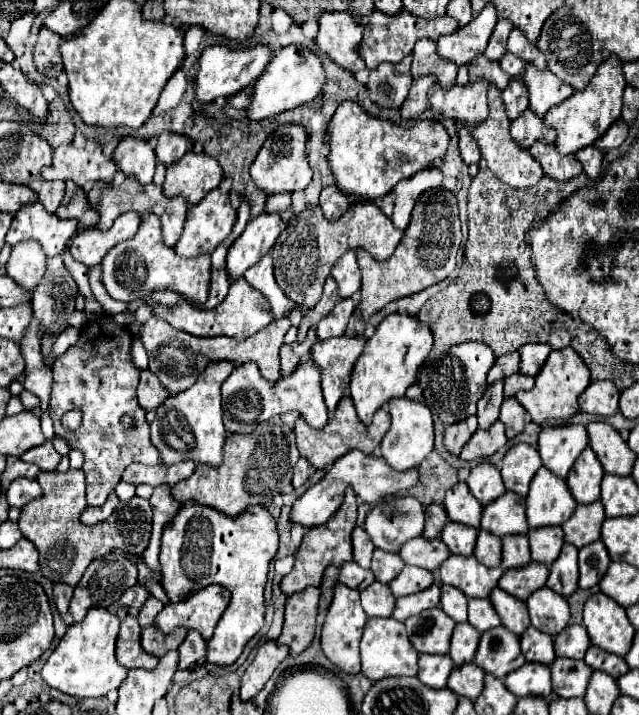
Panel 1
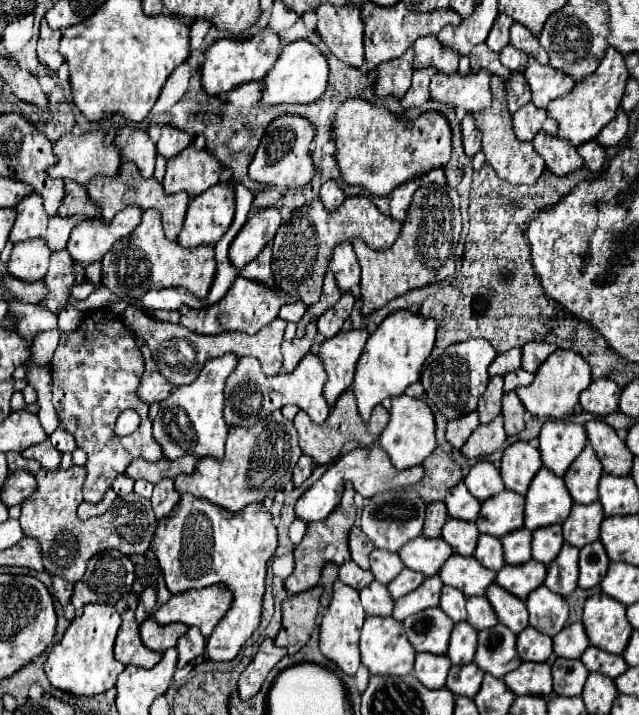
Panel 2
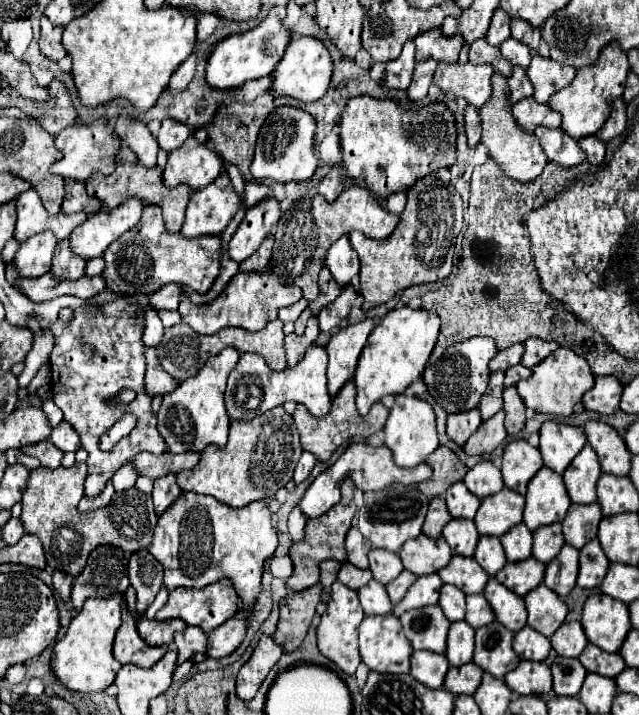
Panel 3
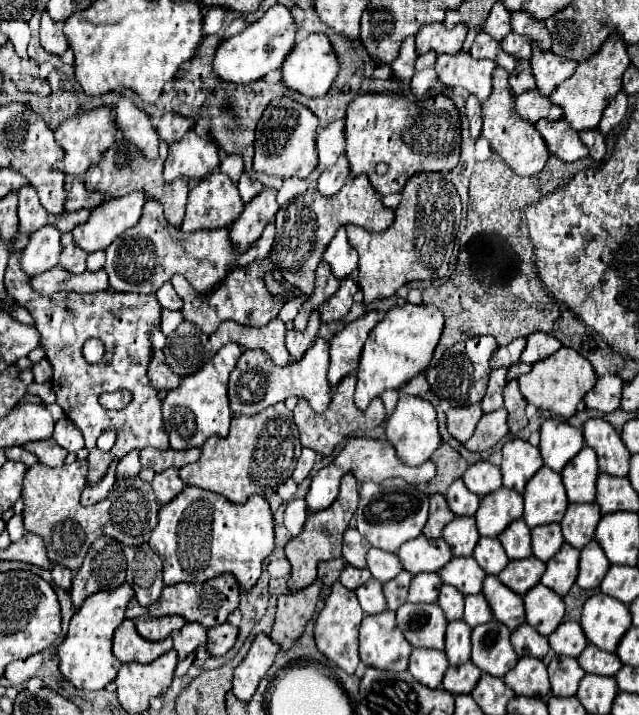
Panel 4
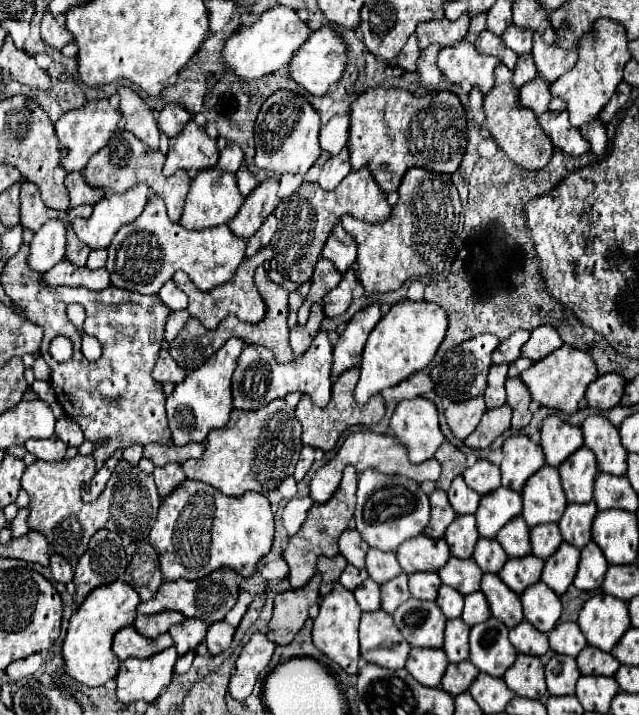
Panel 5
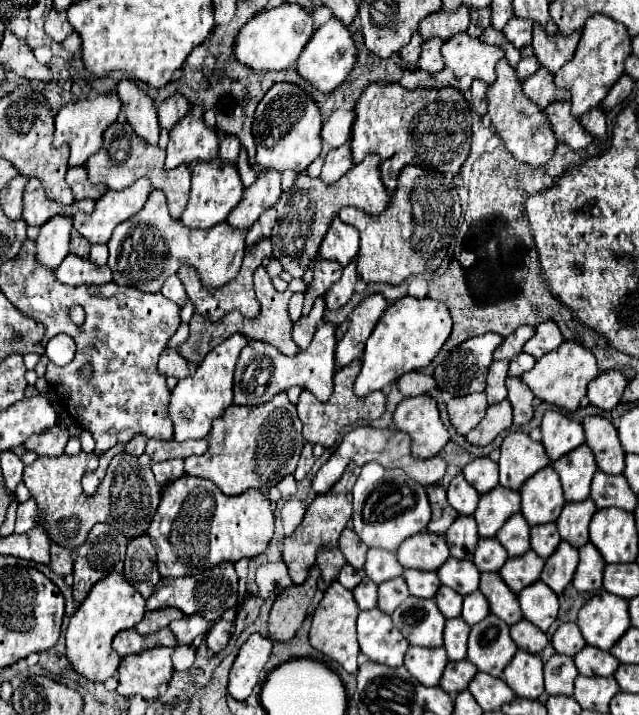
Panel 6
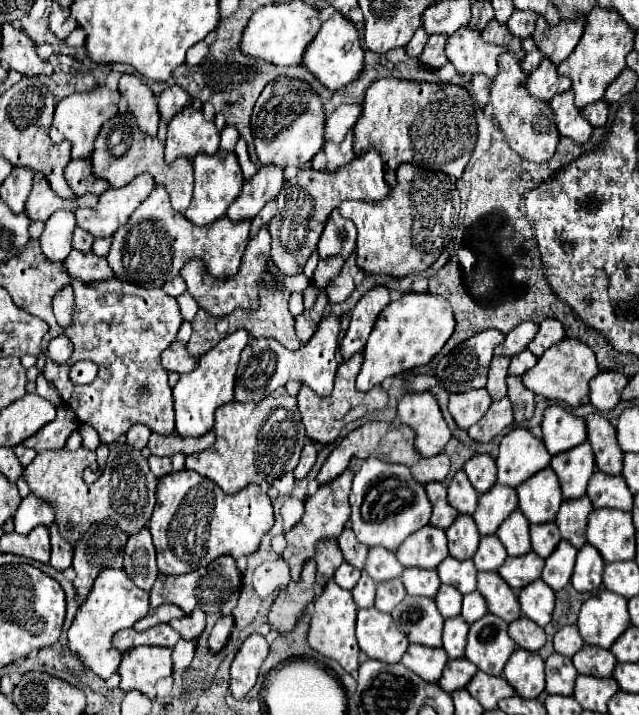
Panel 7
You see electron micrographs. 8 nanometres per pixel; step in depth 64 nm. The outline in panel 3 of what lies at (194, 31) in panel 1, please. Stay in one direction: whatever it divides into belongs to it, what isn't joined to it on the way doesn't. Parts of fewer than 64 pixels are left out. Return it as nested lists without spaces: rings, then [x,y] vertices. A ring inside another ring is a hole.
[[[200,12],[196,18],[198,18],[198,42],[202,42],[216,30],[216,26],[220,24],[220,16],[214,16],[214,14],[208,14],[208,12]]]

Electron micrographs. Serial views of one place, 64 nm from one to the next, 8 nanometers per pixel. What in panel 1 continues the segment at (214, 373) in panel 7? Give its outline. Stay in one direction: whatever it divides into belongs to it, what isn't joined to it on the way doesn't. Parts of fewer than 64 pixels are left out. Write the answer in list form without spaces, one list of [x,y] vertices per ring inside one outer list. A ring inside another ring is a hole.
[[[228,360],[212,362],[202,372],[200,380],[184,392],[170,396],[158,406],[154,422],[150,424],[152,444],[158,448],[164,464],[176,464],[180,460],[194,460],[196,464],[222,464],[222,446],[226,440],[226,428],[222,424],[222,396],[220,386],[232,374],[234,364]]]

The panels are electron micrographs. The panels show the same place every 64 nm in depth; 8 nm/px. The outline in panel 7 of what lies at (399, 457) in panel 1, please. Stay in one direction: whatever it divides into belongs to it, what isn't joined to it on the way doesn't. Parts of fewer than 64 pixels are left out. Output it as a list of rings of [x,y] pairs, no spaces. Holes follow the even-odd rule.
[[[406,392],[398,404],[398,418],[416,432],[416,450],[430,458],[444,450],[452,432],[432,392]]]

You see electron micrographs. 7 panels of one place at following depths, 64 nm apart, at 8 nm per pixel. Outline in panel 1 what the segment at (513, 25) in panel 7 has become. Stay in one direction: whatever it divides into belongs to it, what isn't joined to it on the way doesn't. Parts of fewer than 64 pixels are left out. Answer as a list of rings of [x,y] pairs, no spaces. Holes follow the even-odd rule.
[[[506,52],[506,54],[500,58],[500,66],[502,66],[502,70],[508,72],[512,78],[522,78],[524,68],[526,68],[526,62],[520,60],[518,56],[514,56],[512,52]]]

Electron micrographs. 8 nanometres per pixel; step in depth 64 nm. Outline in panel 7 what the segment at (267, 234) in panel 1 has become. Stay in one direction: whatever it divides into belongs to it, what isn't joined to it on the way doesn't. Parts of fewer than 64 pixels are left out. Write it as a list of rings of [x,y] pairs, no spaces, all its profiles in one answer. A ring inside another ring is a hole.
[[[276,164],[260,166],[252,178],[244,180],[242,192],[228,208],[228,216],[232,220],[244,220],[256,216],[256,212],[260,212],[260,208],[280,192],[282,184],[284,184],[284,170],[280,166]]]

